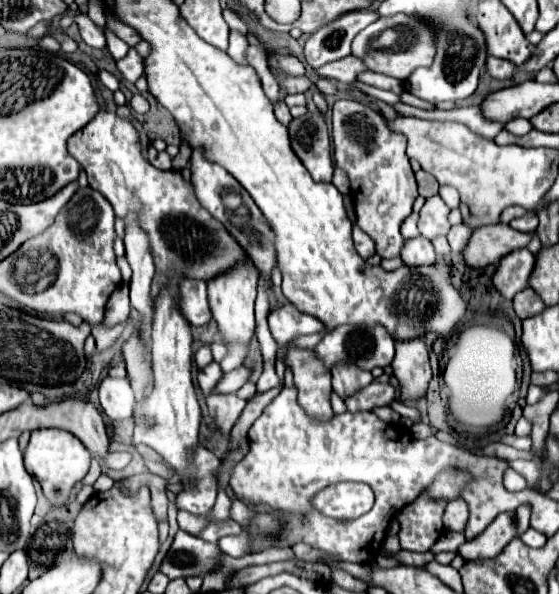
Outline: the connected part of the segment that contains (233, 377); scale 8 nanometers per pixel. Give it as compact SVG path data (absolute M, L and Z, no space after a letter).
M243 366L243 368L235 368L235 370L227 372L227 374L221 378L221 382L217 384L215 390L221 392L221 394L237 392L237 390L249 380L249 376L251 376L251 368L247 368L247 366Z

